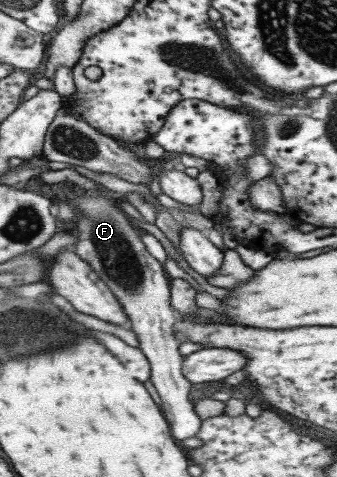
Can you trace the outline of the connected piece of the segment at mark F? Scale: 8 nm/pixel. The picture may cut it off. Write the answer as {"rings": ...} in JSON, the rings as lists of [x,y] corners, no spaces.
{"rings":[[[105,191],[86,192],[75,198],[72,204],[82,215],[76,217],[73,234],[78,241],[74,252],[90,264],[124,307],[130,319],[130,330],[134,331],[139,341],[138,347],[149,360],[149,381],[162,399],[159,408],[170,425],[171,436],[178,441],[188,440],[198,435],[203,420],[196,414],[195,405],[191,402],[191,383],[181,372],[184,355],[178,350],[181,341],[174,328],[178,315],[171,306],[170,282],[164,276],[164,266],[148,253],[140,239],[143,232],[116,205],[115,198]]]}

